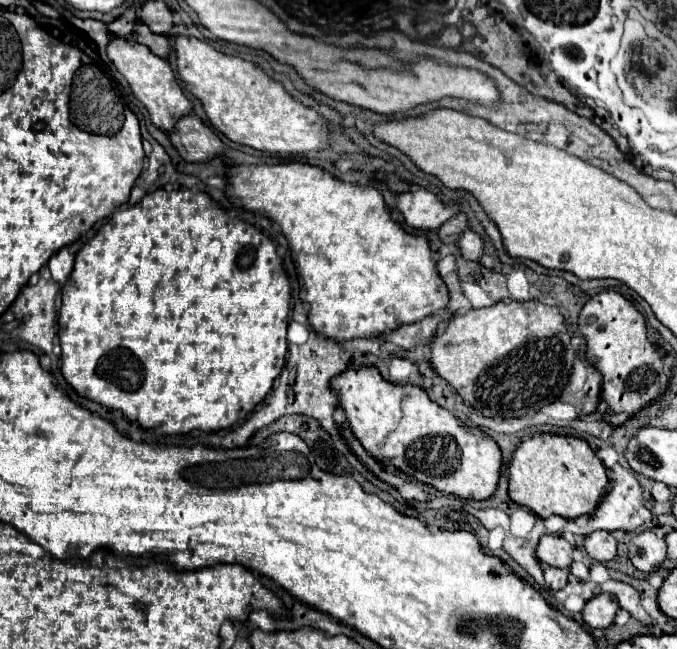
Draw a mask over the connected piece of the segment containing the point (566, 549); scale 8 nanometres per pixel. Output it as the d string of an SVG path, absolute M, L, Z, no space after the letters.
M550 534L540 536L536 546L536 558L556 568L568 568L572 562L572 552L574 552L574 544L570 544L560 536L550 536Z

